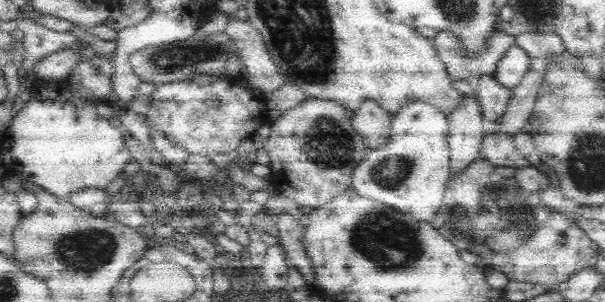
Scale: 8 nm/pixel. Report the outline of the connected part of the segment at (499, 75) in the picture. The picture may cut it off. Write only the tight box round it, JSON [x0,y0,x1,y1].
[492,45,531,90]

